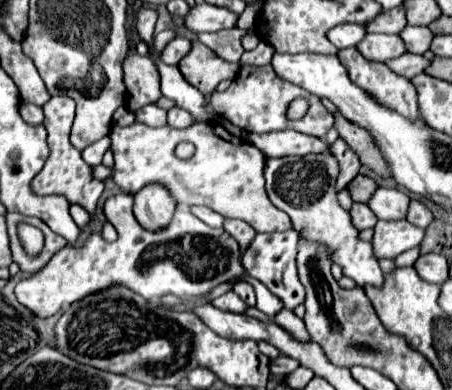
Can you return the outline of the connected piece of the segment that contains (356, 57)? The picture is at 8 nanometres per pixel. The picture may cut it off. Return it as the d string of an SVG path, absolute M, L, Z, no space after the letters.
M346 48L346 50L338 50L338 60L342 60L342 66L350 72L350 80L354 80L354 84L358 84L364 92L370 92L370 96L374 96L374 100L378 100L378 104L386 104L386 108L394 108L394 112L406 116L408 120L418 120L418 102L416 102L416 90L410 84L408 78L394 74L386 64L382 62L370 62L366 60L356 48Z

